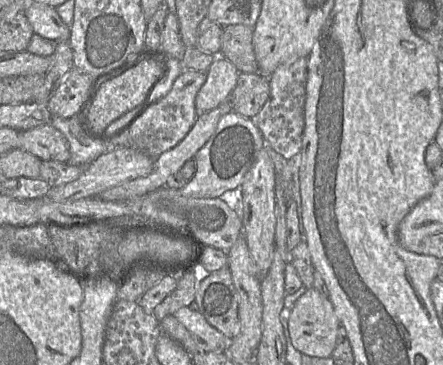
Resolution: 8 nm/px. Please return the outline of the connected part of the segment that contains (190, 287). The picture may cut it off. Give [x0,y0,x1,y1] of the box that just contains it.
[153,272,196,322]

